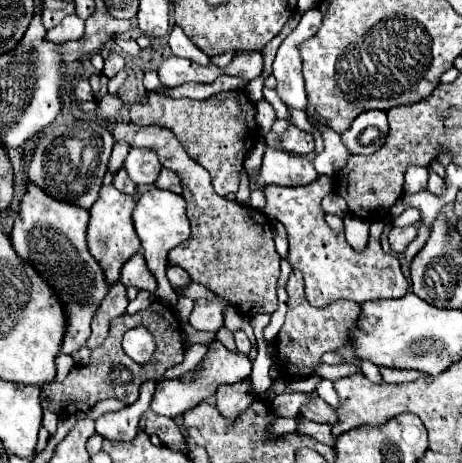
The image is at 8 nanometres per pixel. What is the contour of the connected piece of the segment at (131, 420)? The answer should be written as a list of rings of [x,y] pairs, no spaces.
[[[150,380],[142,386],[140,398],[134,404],[126,406],[120,412],[102,414],[96,424],[98,434],[108,440],[122,440],[122,442],[134,440],[136,432],[138,432],[138,420],[148,410],[152,396],[154,396],[154,380]]]

